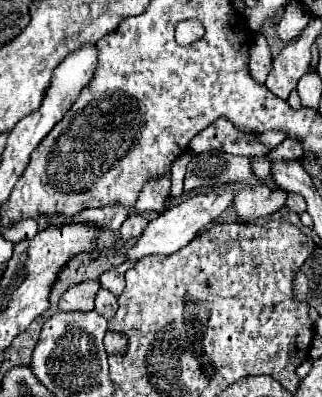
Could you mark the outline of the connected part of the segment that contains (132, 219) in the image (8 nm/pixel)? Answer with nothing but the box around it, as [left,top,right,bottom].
[119,214,149,240]

